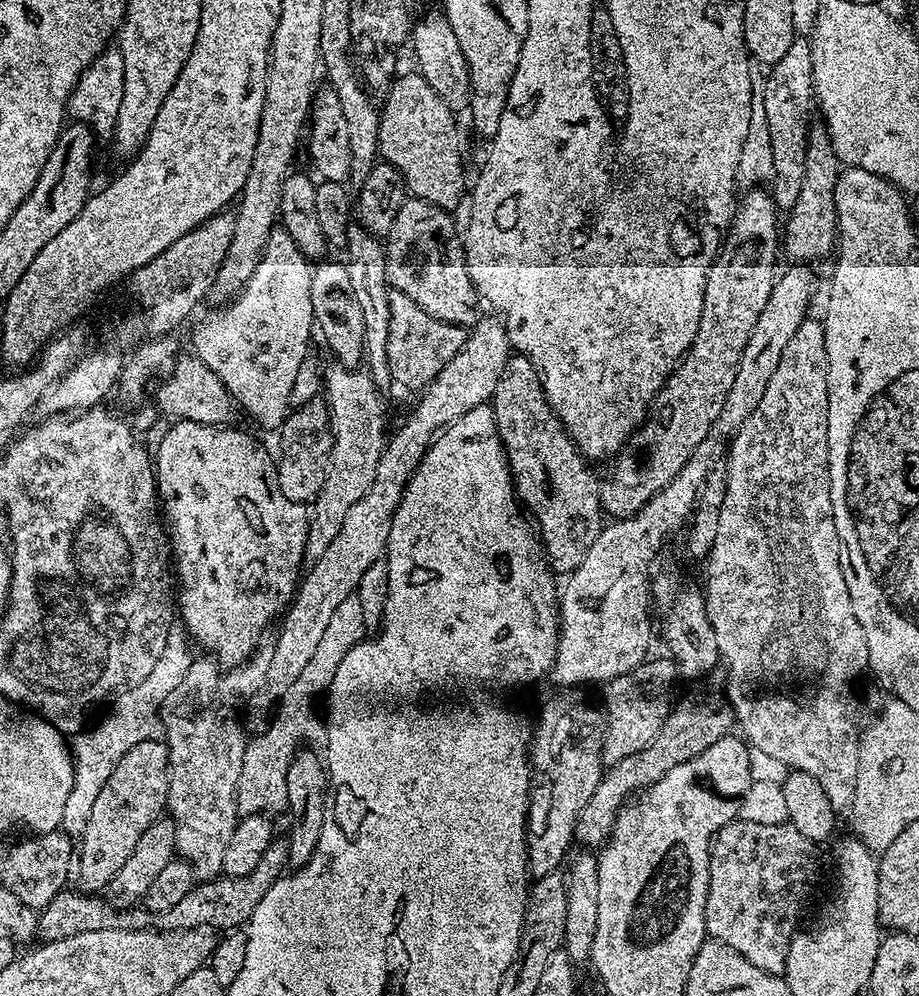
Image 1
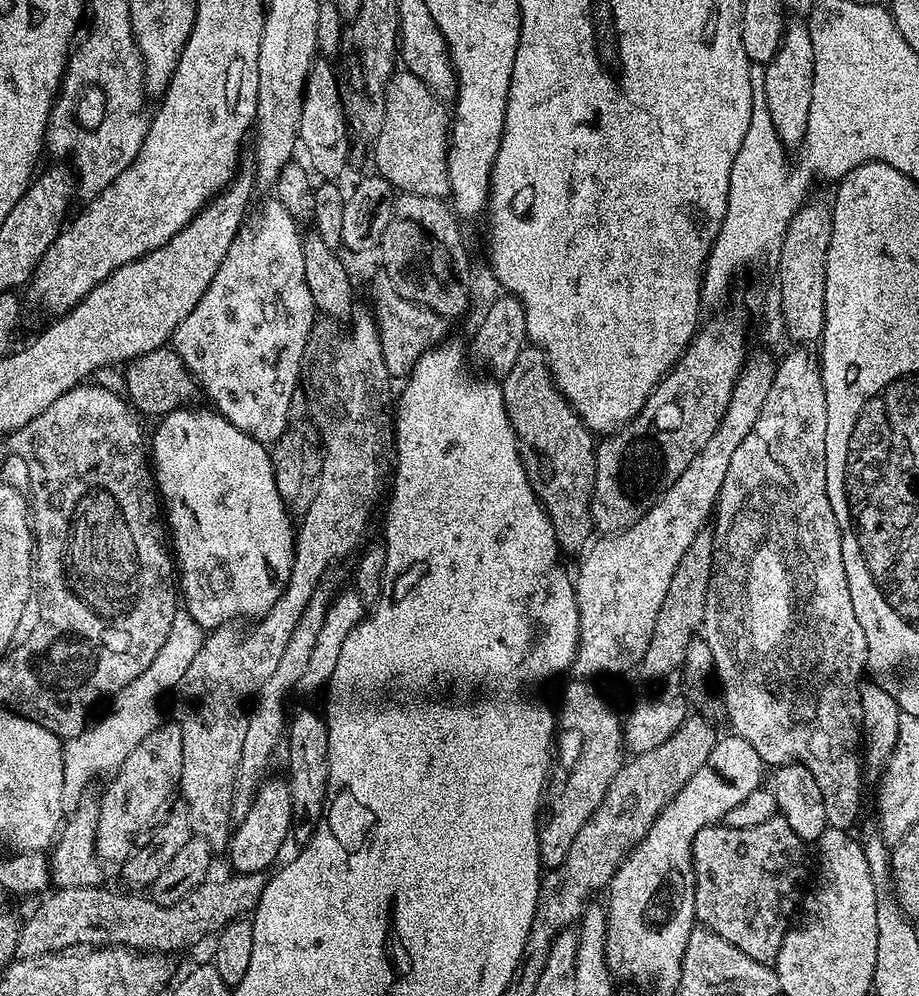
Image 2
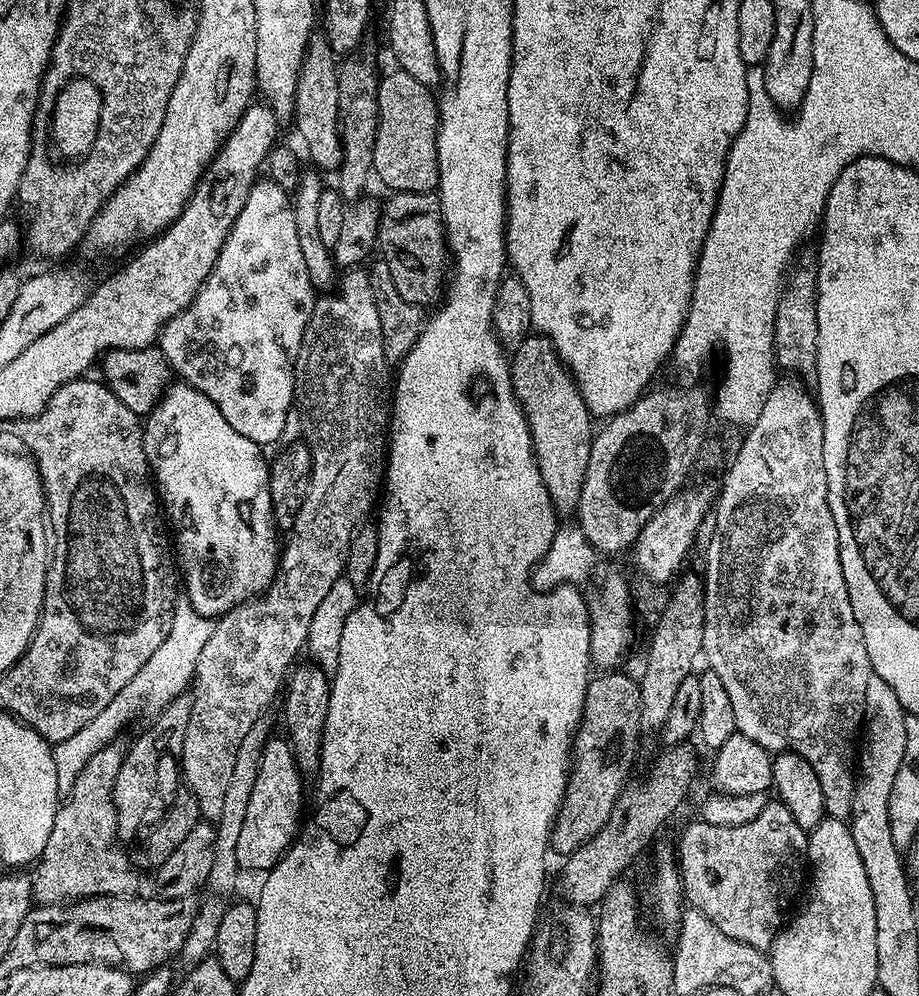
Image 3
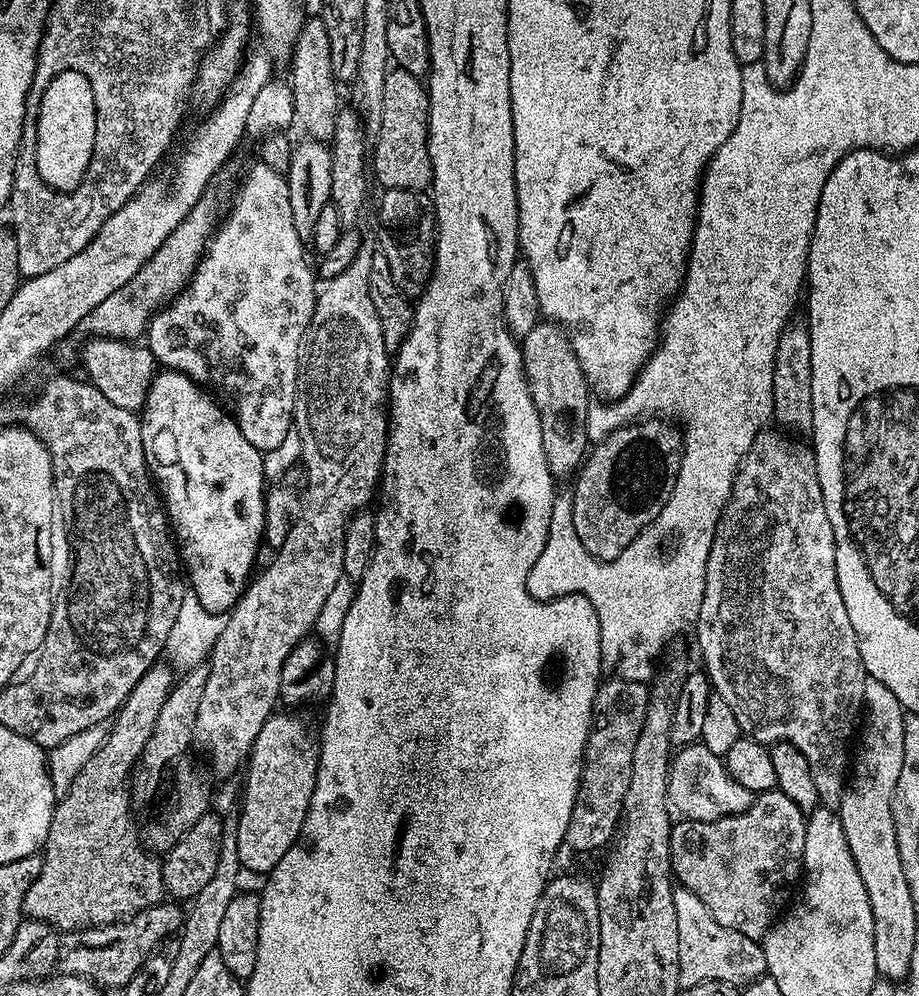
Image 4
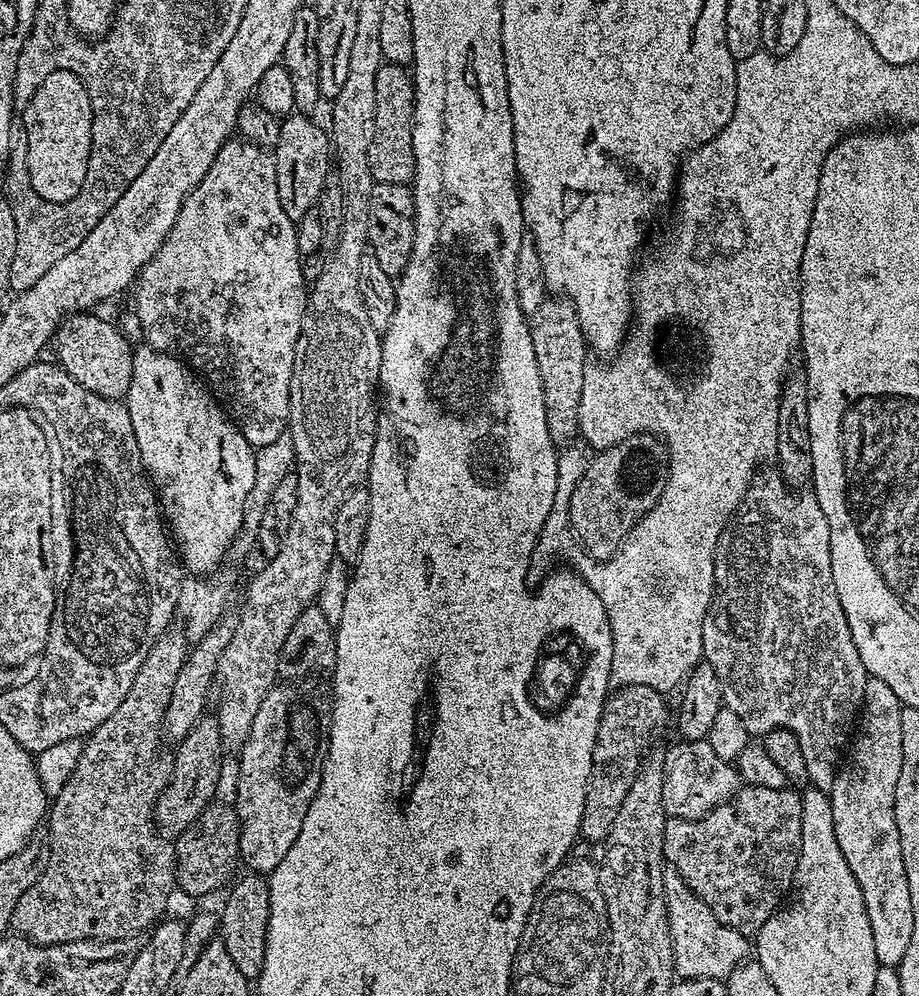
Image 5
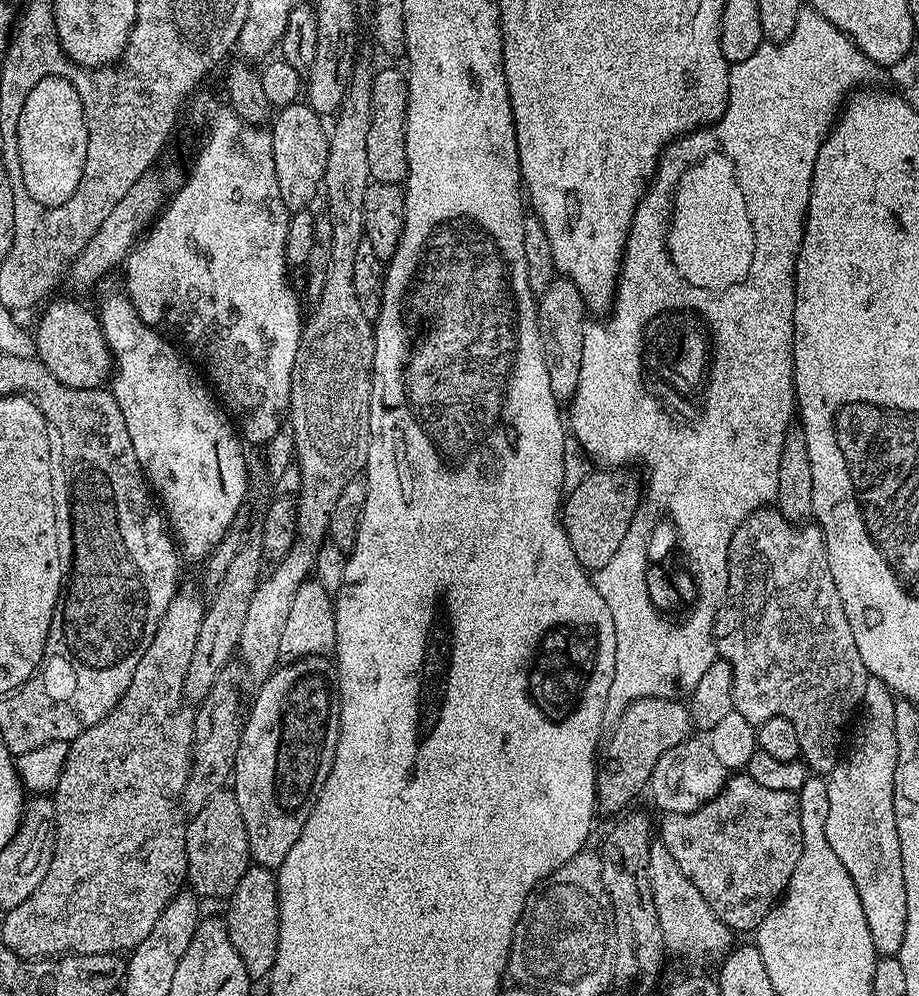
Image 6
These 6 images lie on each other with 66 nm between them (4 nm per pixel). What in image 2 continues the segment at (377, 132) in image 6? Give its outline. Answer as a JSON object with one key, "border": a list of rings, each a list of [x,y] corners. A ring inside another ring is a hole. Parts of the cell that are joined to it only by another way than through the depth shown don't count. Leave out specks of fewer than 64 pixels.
{"border":[[[407,70],[393,72],[386,86],[386,114],[381,133],[374,141],[376,168],[394,189],[404,194],[444,198],[452,191],[448,173],[450,112],[422,78]]]}

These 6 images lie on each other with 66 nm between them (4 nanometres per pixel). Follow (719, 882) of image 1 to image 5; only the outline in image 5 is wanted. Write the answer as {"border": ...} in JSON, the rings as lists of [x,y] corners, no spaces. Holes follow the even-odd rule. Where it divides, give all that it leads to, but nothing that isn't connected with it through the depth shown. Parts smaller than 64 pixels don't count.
{"border":[[[744,786],[736,793],[732,799],[728,800],[722,806],[710,810],[702,818],[691,820],[690,818],[678,818],[677,816],[668,816],[664,821],[664,858],[665,861],[675,870],[677,874],[690,886],[706,906],[726,926],[738,930],[743,936],[749,938],[755,937],[757,932],[766,926],[766,922],[775,914],[776,909],[781,907],[782,901],[791,893],[792,879],[794,870],[798,866],[798,854],[802,850],[802,795],[795,787],[785,786],[782,788],[767,788],[766,786]]]}

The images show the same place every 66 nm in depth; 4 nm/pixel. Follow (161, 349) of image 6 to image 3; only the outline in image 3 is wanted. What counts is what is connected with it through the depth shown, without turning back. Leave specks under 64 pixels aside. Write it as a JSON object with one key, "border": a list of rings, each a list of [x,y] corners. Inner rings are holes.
{"border":[[[183,382],[169,387],[148,413],[142,427],[148,466],[163,511],[167,519],[168,516],[172,519],[171,531],[182,569],[182,584],[188,587],[186,597],[194,610],[209,618],[219,618],[245,600],[266,592],[278,571],[278,532],[272,519],[272,495],[268,489],[270,464],[260,453],[263,452],[261,445],[242,438],[242,434],[222,418],[218,406],[214,406],[206,394]]]}

